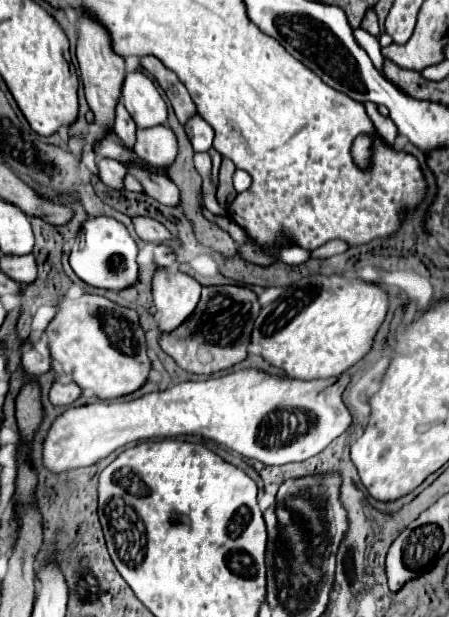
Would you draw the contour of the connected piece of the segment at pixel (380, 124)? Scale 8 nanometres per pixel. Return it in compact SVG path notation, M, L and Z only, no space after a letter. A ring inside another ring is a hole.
M365 104L365 110L367 110L367 114L369 114L369 118L371 118L371 122L373 122L377 134L379 134L385 142L393 144L393 140L395 140L395 136L397 136L395 124L393 124L391 120L387 120L385 116L381 116L375 104Z

